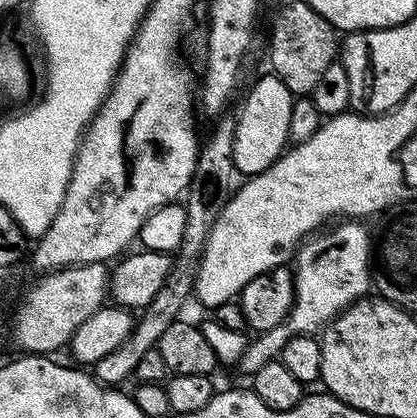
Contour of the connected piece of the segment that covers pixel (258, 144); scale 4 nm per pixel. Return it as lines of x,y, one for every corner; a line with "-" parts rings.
273,74
262,76
250,88
242,109
236,112
237,124
234,138
234,166
243,177
258,176
268,166
277,162
278,157
287,151
290,135
288,121
292,119
292,106
295,95

